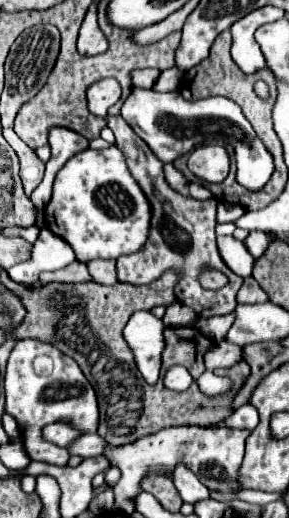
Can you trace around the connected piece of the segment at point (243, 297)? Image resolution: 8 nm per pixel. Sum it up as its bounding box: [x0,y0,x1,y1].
[237,277,269,303]

